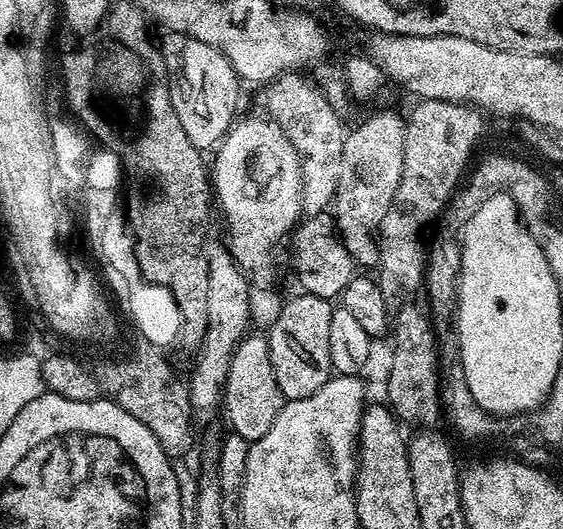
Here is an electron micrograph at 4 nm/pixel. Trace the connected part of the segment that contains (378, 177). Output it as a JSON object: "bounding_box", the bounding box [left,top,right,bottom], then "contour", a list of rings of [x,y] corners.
{"bounding_box":[332,111,406,269],"contour":[[[378,111],[375,115],[370,116],[359,125],[355,131],[351,130],[344,141],[344,154],[340,160],[340,181],[336,185],[336,193],[332,204],[332,214],[335,223],[338,224],[338,236],[344,241],[344,245],[348,249],[348,253],[354,258],[355,264],[362,269],[377,268],[378,266],[378,230],[380,229],[380,221],[384,221],[384,213],[388,213],[388,209],[392,205],[392,197],[396,197],[396,185],[400,185],[400,177],[404,173],[404,141],[406,140],[406,119],[398,116],[394,111]]]}

